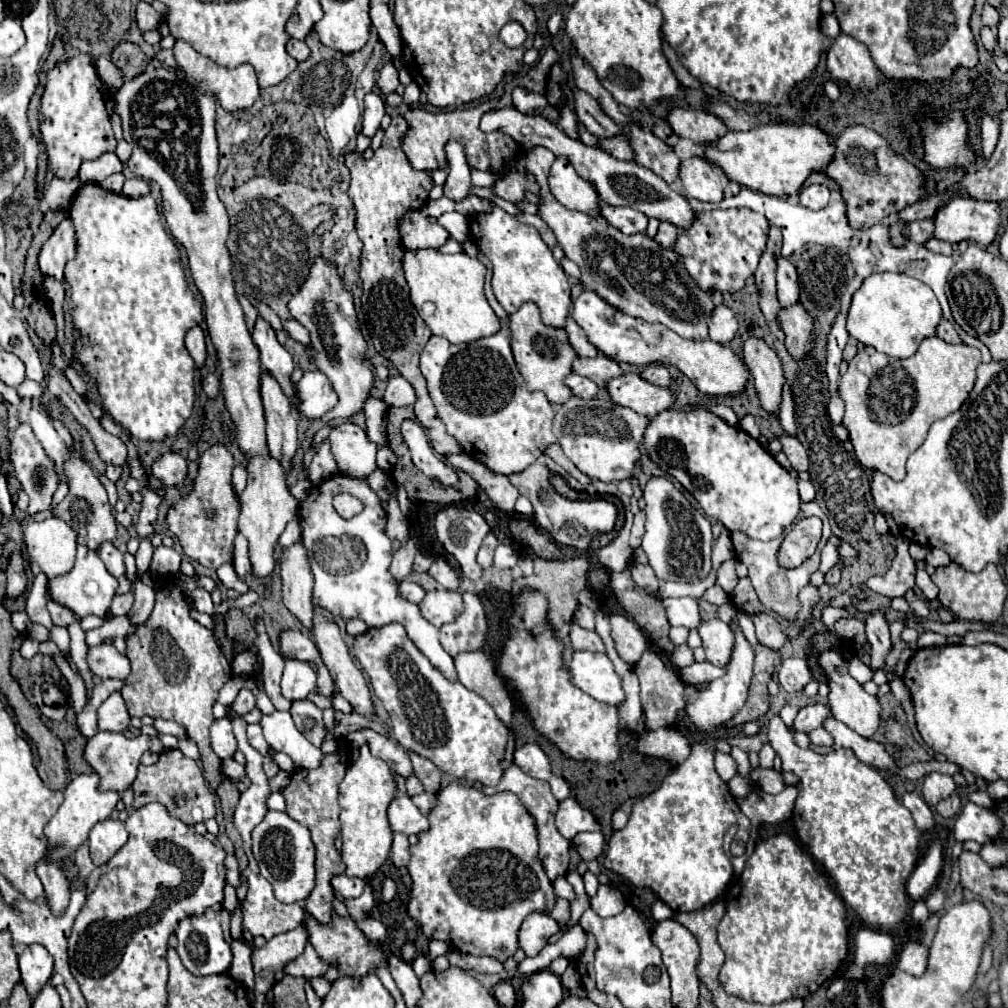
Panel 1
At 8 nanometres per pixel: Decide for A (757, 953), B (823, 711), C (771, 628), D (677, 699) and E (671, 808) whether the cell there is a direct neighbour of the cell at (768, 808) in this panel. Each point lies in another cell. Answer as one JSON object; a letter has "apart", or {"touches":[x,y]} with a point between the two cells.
{"A":{"touches":[746,860]},"B":"apart","C":"apart","D":"apart","E":{"touches":[731,867]}}

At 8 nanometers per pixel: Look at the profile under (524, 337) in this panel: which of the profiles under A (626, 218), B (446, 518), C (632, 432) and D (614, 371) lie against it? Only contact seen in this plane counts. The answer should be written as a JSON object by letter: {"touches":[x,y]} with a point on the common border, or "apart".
{"A":"apart","B":"apart","C":{"touches":[565,401]},"D":{"touches":[571,365]}}

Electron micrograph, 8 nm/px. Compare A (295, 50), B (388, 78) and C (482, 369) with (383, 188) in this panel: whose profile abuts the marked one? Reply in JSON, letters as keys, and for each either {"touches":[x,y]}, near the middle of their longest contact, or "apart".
{"A":"apart","B":"apart","C":{"touches":[432,400]}}

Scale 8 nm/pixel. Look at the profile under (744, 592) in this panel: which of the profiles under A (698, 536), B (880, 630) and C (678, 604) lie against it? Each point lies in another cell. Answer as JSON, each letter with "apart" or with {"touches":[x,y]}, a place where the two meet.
{"A":"apart","B":"apart","C":"apart"}

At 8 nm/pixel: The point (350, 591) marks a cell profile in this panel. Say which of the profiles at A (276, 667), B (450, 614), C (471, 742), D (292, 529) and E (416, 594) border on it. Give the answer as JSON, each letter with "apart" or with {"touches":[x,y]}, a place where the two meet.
{"A":"apart","B":{"touches":[426,618]},"C":{"touches":[416,647]},"D":{"touches":[300,527]},"E":{"touches":[405,597]}}

